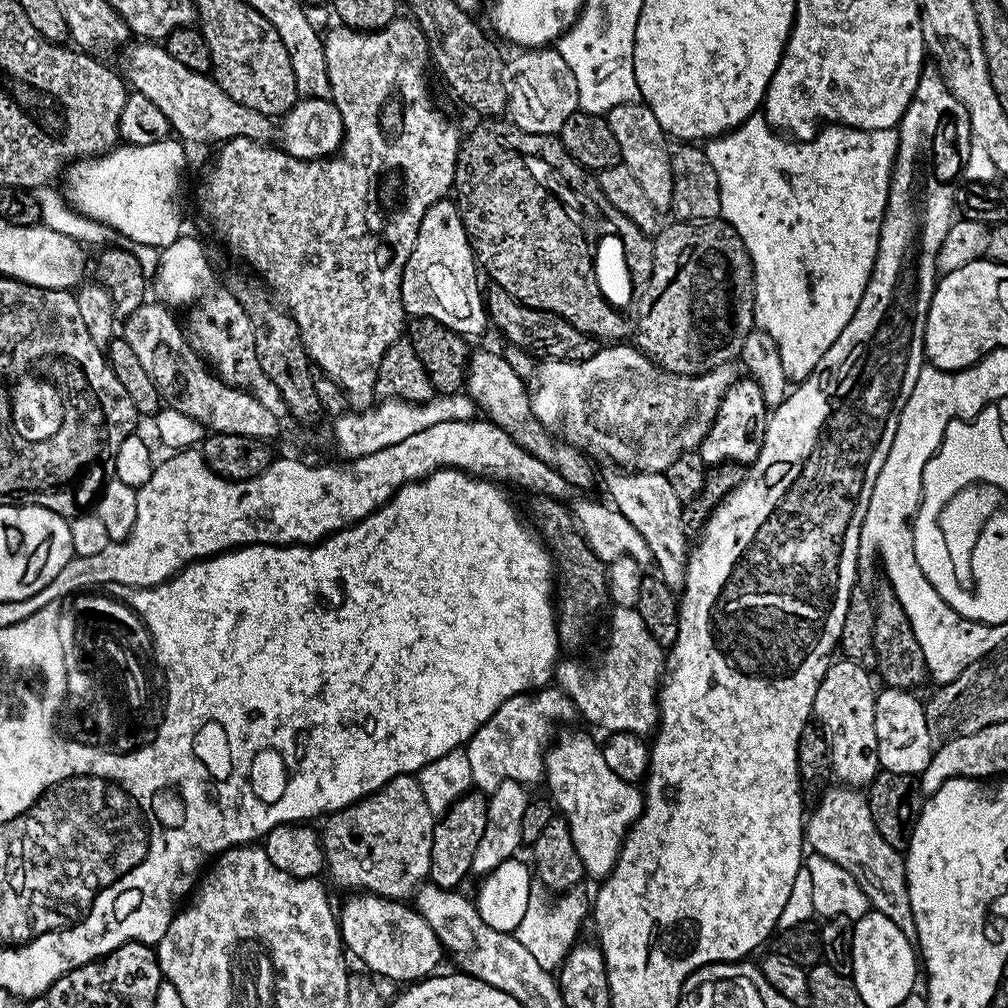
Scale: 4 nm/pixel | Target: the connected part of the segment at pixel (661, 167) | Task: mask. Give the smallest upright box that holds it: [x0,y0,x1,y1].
[606,100,674,214]

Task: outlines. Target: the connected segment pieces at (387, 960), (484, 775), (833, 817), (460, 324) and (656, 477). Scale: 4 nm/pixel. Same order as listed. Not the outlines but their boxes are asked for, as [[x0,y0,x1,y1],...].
[[338,894,446,982],[466,686,577,794],[806,786,916,941],[400,198,486,338],[608,470,690,590]]

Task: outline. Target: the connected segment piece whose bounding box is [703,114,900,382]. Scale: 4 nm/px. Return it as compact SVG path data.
M753 114L743 120L739 126L722 136L713 136L703 145L706 158L710 158L710 166L714 166L714 174L718 174L718 186L722 206L720 216L734 226L736 233L742 238L746 250L752 259L752 269L756 275L756 322L755 327L761 332L770 334L778 346L778 354L782 358L782 370L786 370L789 381L799 382L812 373L818 366L818 358L838 338L838 334L846 326L855 304L860 301L860 293L867 286L872 267L878 254L880 227L888 201L888 191L892 181L892 168L896 164L899 131L896 128L886 130L862 130L861 128L845 128L843 124L821 127L820 131L810 140L785 139L781 133L773 130L763 115Z

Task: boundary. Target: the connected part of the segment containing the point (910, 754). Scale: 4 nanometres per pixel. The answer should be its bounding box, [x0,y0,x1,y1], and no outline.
[874,687,934,778]

